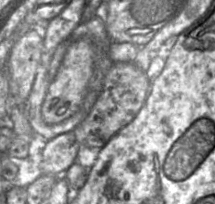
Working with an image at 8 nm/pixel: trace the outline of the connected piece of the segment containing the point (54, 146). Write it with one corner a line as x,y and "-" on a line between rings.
73,131
49,140
42,151
40,168
43,174
62,176
75,163
79,148

